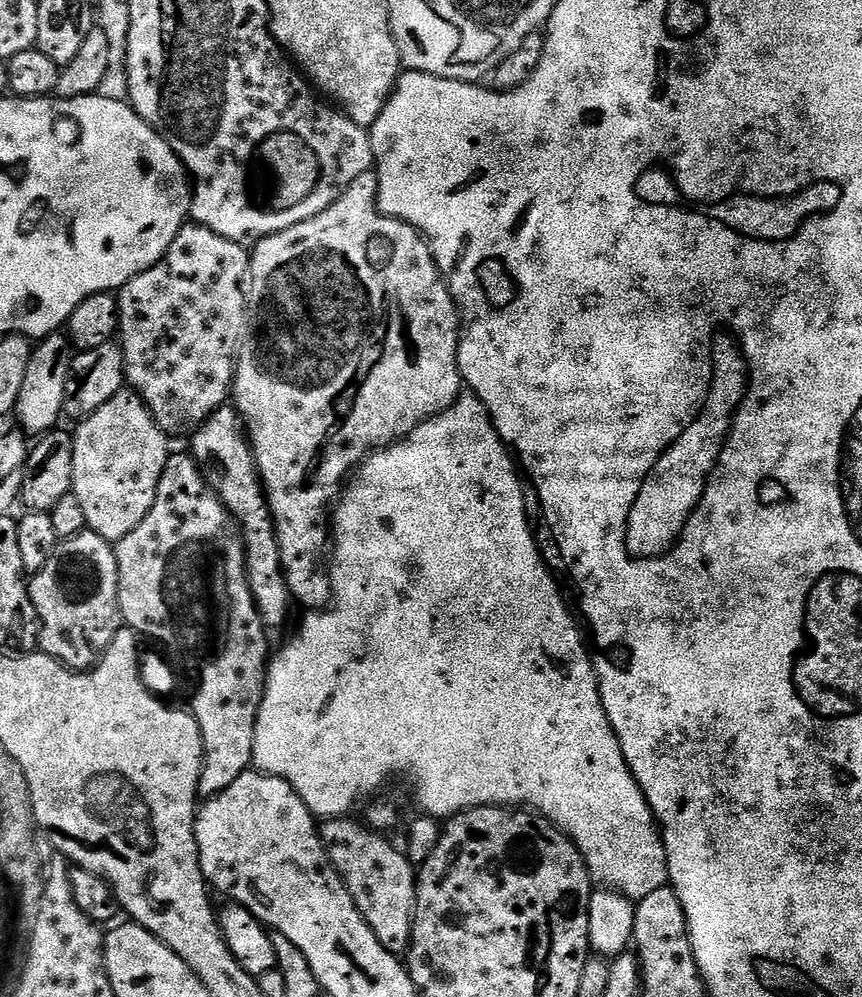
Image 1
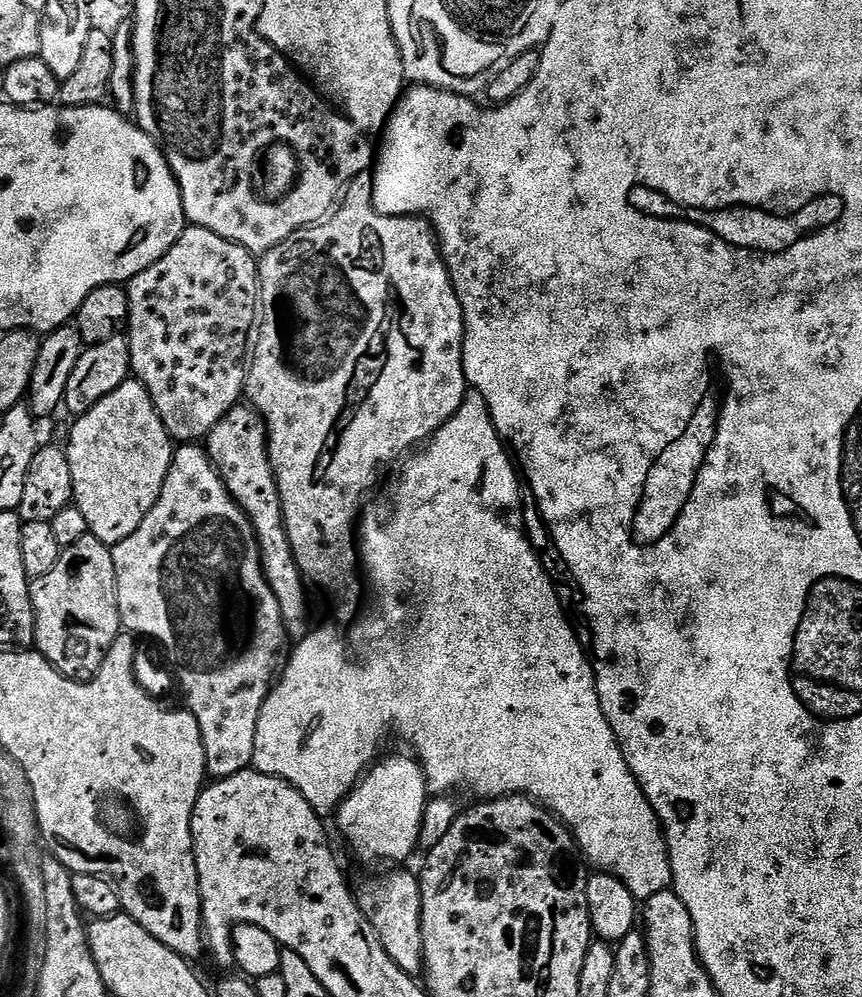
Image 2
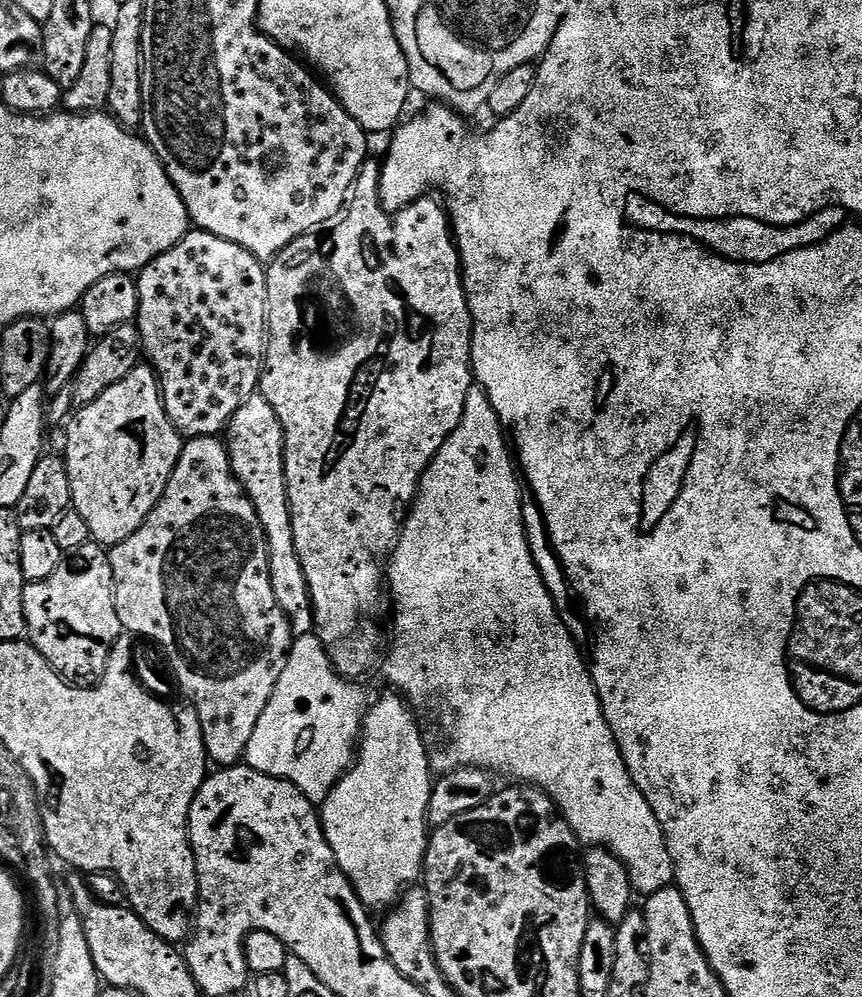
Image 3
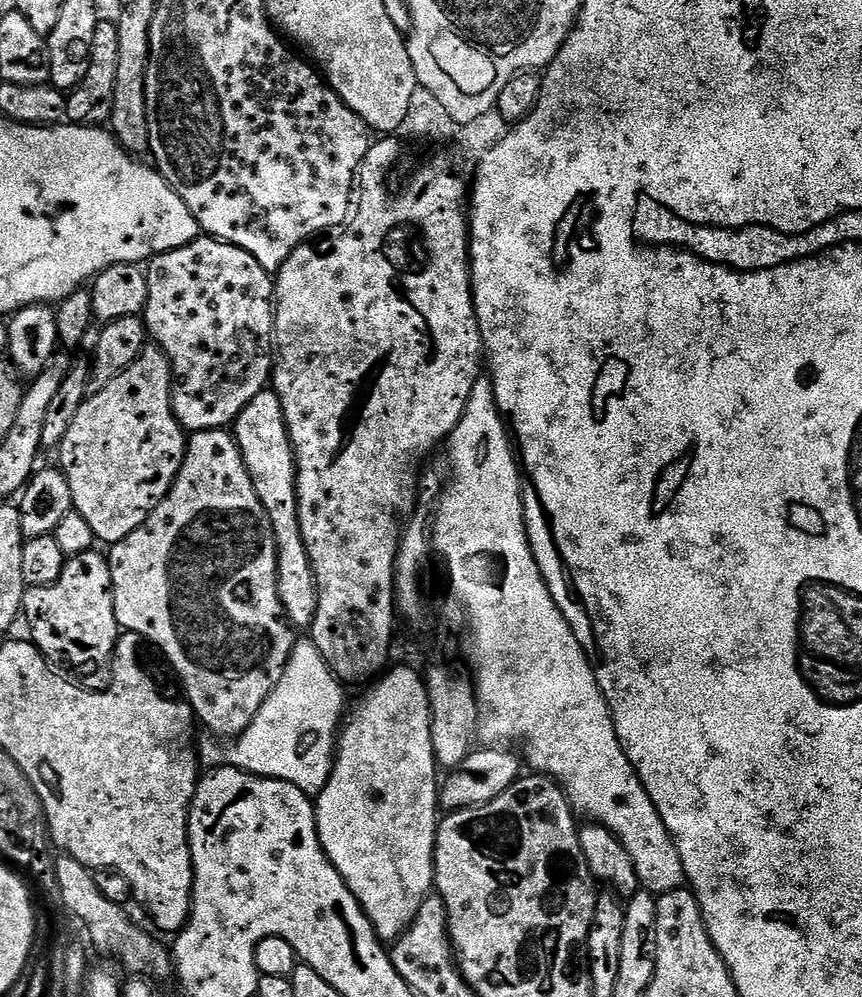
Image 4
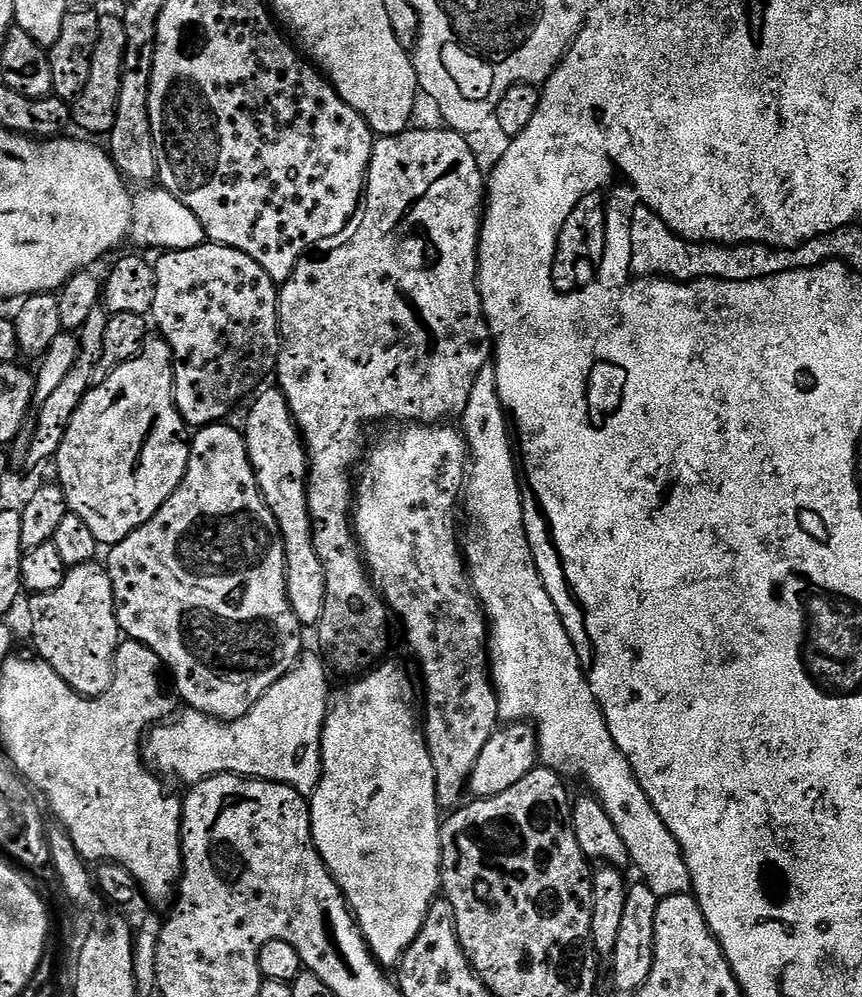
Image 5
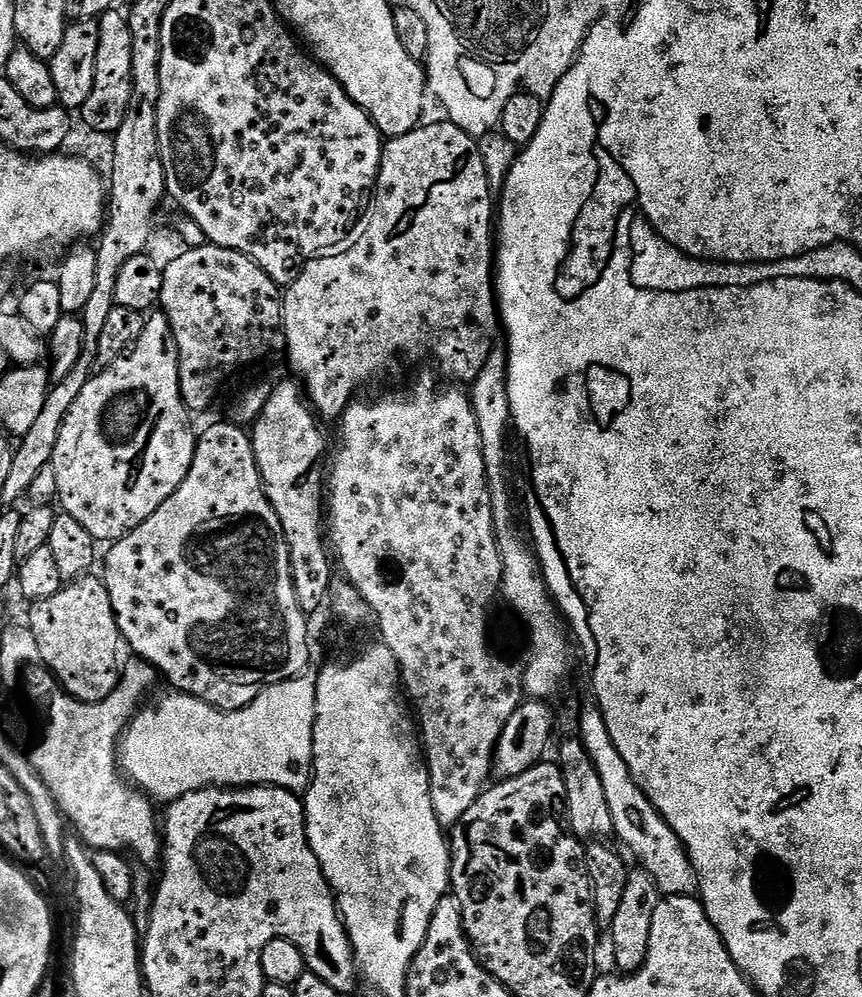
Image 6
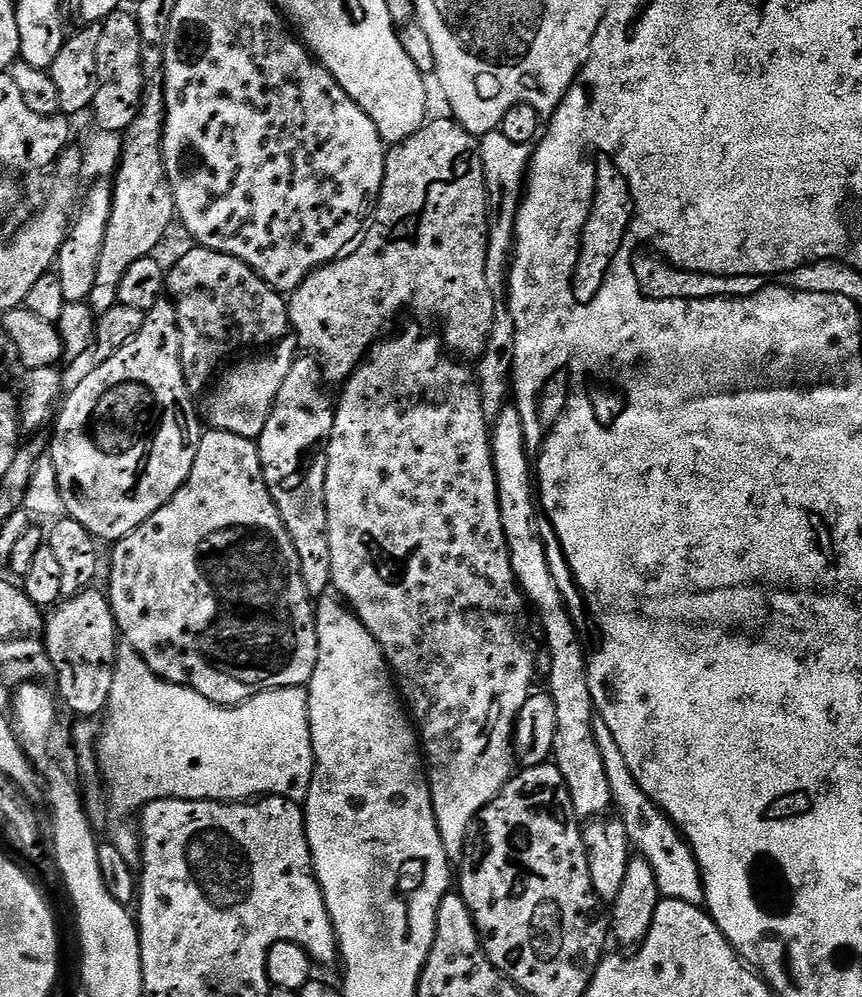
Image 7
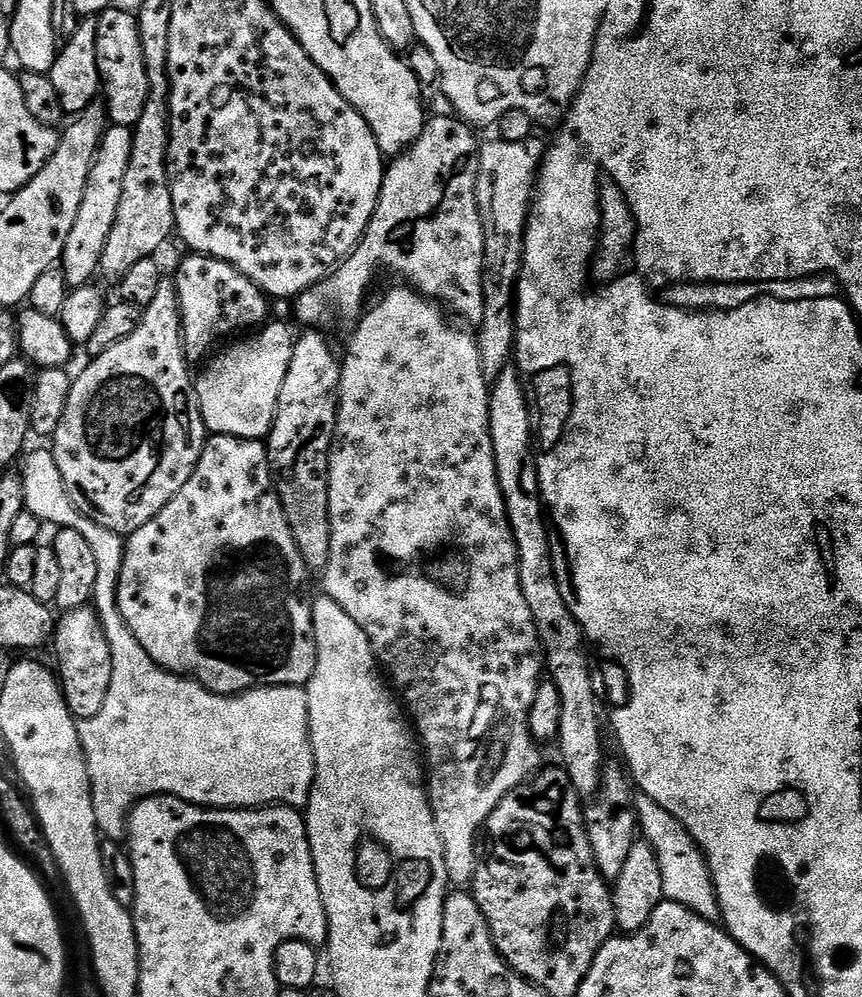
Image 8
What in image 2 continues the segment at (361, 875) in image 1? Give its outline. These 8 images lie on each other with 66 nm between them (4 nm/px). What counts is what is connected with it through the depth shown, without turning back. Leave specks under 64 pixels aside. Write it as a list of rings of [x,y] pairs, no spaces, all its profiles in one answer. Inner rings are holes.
[[[392,870],[389,876],[376,876],[355,885],[356,905],[362,910],[366,922],[374,930],[382,950],[408,976],[416,978],[424,971],[424,951],[422,950],[422,890],[420,878],[415,871]]]

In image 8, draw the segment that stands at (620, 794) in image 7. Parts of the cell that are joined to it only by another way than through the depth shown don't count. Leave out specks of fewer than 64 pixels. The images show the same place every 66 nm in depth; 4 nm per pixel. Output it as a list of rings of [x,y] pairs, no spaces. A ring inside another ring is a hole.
[[[640,798],[634,804],[639,831],[643,839],[652,847],[662,870],[662,890],[665,900],[673,900],[698,914],[702,918],[715,921],[720,914],[716,904],[716,887],[712,885],[712,874],[704,863],[704,854],[694,838],[662,806],[647,798]]]

